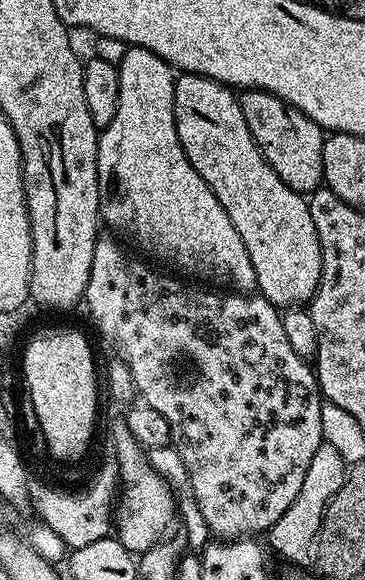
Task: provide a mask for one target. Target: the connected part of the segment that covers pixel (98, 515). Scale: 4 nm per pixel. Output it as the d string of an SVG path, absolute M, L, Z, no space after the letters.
M117 464L102 465L94 473L94 478L87 483L83 489L74 489L69 493L66 489L53 489L50 485L31 484L30 487L30 509L36 514L37 520L43 521L60 539L64 539L67 550L73 551L88 545L96 543L96 539L104 539L111 536L112 533L112 514L116 508L116 490L120 485L120 474Z

